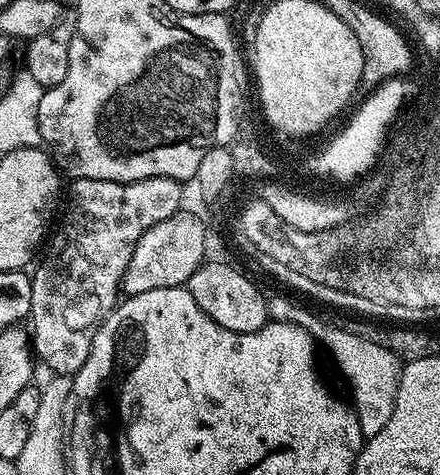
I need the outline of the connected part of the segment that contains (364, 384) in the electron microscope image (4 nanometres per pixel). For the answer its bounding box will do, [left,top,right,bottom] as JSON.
[296,320,401,438]

